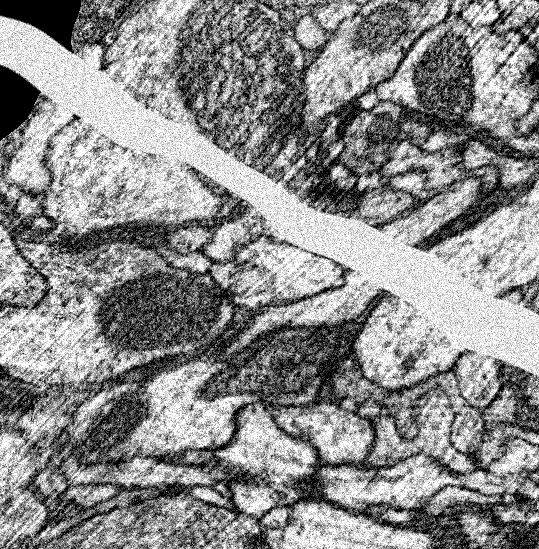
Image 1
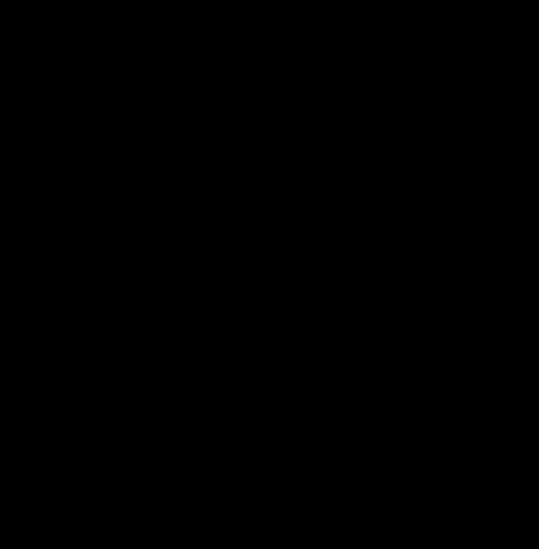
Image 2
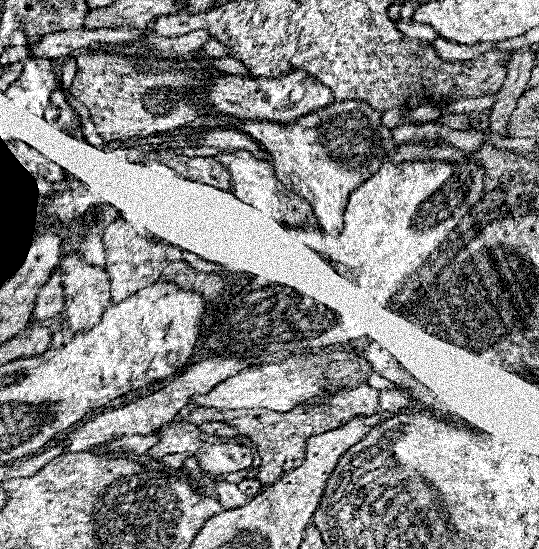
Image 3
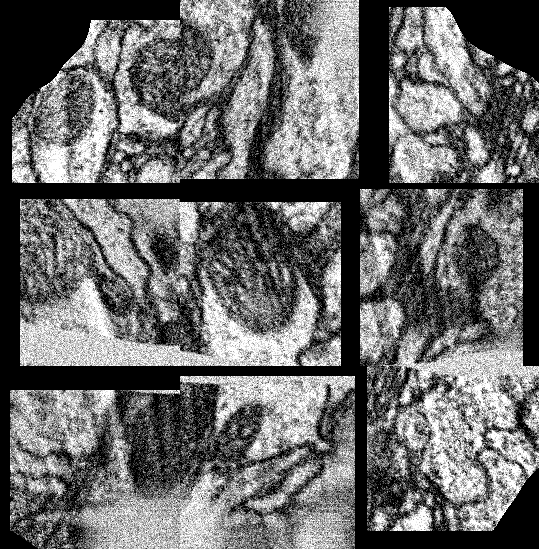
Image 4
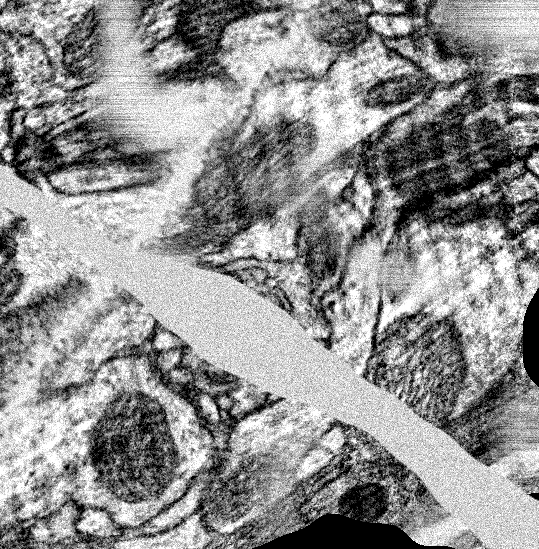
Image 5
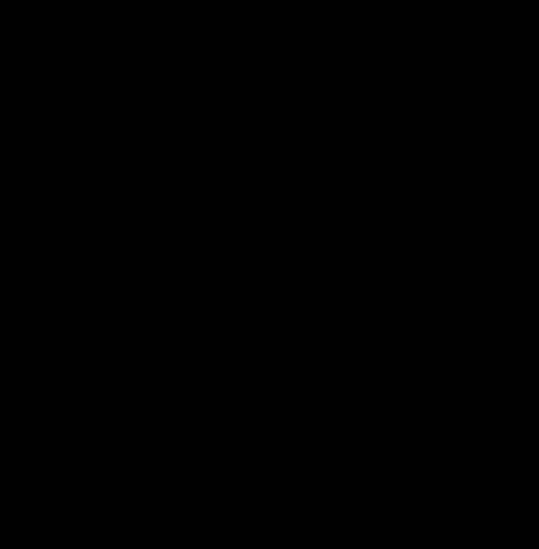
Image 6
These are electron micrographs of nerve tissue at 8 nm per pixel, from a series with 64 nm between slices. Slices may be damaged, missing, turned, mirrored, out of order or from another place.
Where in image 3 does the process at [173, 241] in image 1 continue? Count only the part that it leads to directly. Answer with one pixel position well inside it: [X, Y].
[392, 401]

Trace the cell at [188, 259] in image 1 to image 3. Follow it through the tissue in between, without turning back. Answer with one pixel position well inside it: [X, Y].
[377, 381]

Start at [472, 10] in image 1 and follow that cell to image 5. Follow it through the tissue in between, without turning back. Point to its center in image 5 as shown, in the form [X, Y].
[95, 523]

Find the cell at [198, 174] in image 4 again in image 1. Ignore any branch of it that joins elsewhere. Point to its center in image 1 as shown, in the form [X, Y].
[266, 270]

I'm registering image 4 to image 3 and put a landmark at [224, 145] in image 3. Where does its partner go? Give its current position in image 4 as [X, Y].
[399, 261]

